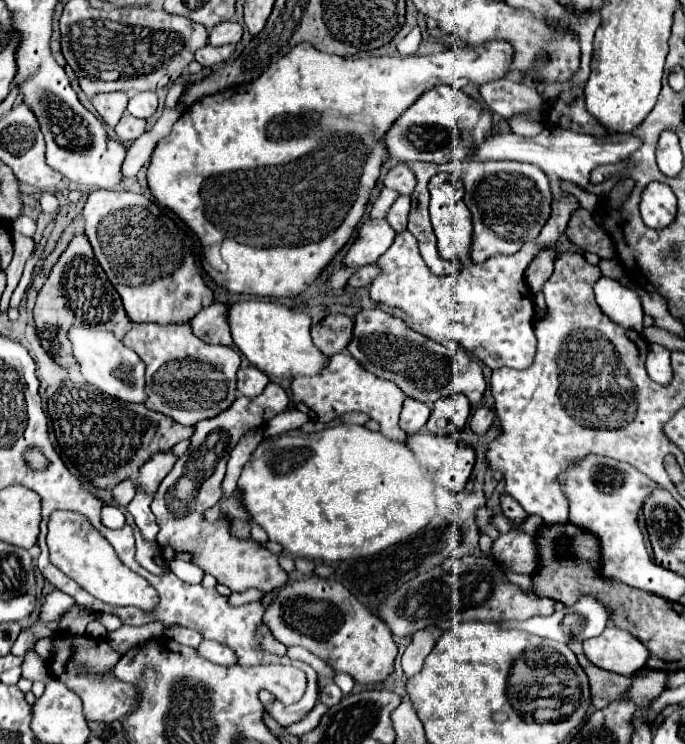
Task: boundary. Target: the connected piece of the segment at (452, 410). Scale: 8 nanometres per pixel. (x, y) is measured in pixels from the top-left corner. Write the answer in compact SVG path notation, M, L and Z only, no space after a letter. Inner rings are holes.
M451 394L433 404L431 418L427 420L427 430L437 436L457 434L465 428L471 412L471 404L465 394Z

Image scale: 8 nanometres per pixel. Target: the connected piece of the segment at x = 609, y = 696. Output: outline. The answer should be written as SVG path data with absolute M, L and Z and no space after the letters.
M579 656L579 664L583 666L587 678L589 678L589 688L591 688L591 702L595 708L605 708L611 700L621 698L625 690L631 684L631 678L627 676L617 676L613 672L601 670L593 666L585 656Z

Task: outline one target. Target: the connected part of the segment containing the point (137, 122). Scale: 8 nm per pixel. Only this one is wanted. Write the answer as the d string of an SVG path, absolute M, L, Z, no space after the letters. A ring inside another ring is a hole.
M123 112L119 124L115 126L115 132L117 132L119 140L123 140L123 142L133 142L133 140L137 140L137 138L145 132L145 124L147 124L145 120L133 118L129 112Z

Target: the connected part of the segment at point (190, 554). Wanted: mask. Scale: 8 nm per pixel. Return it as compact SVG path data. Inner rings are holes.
M269 382L261 396L257 398L239 396L229 410L221 412L217 418L203 420L195 426L189 450L173 464L171 472L161 482L151 503L151 510L159 526L157 542L163 550L165 562L173 562L177 558L189 560L199 568L203 568L207 574L215 576L219 584L229 586L233 592L245 592L249 588L271 592L287 582L287 572L279 566L277 556L273 552L269 552L265 546L261 546L251 538L249 540L233 538L229 518L217 518L215 522L207 522L203 516L205 510L215 506L217 500L223 496L221 482L225 478L227 460L235 444L249 430L263 428L271 418L285 412L287 408L289 408L287 392L279 384ZM181 480L191 482L187 484L189 488L187 494L183 494L183 500L179 500L177 492L171 490L174 486L179 486Z

